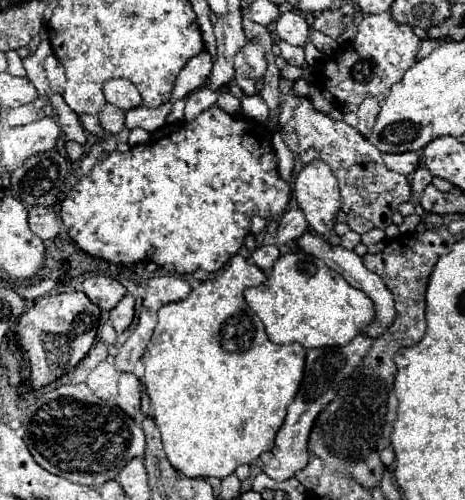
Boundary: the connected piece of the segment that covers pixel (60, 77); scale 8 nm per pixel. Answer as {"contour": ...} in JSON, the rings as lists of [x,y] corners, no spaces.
{"contour":[[[49,56],[43,62],[43,68],[47,72],[47,78],[53,86],[53,90],[57,94],[65,94],[65,84],[67,84],[67,74],[65,74],[65,66],[61,64],[61,60],[57,56]]]}

